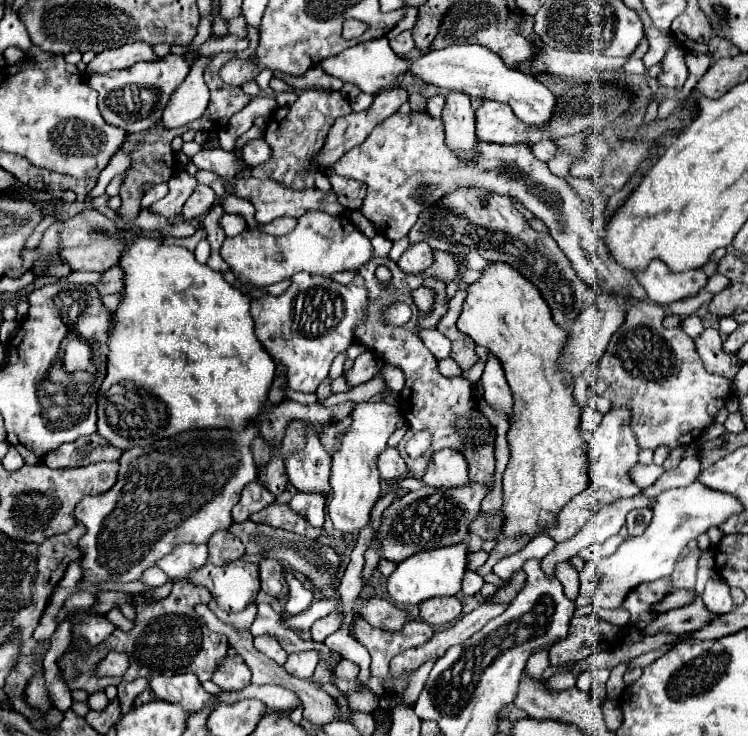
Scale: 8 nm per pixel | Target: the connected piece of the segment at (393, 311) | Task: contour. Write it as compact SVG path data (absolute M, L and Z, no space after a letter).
M392 304L390 310L388 310L388 318L390 318L390 322L394 322L396 326L406 324L406 322L410 320L410 314L412 314L412 310L410 310L408 304Z

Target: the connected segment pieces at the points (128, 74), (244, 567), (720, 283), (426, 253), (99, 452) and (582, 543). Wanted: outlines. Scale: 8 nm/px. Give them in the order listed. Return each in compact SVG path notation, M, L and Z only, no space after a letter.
M168 54L166 58L152 62L152 64L134 64L132 68L126 70L116 70L108 74L98 74L98 72L86 72L84 82L98 92L98 108L102 118L116 126L122 128L124 132L140 132L148 130L154 124L160 122L162 110L170 98L170 94L184 82L184 78L190 72L190 64L184 56Z
M236 560L228 566L214 566L208 562L184 580L192 582L194 586L208 588L220 608L244 610L250 602L256 600L260 590L258 576L258 564Z
M715 274L708 279L707 284L702 289L702 291L717 294L718 292L721 292L726 286L728 286L728 284L728 278L722 276L721 274Z
M414 244L400 256L398 266L406 274L418 274L430 268L432 262L434 262L432 248L428 248L428 244Z
M90 434L74 442L62 444L44 458L44 464L48 468L62 470L62 468L80 468L94 462L116 462L120 460L120 456L122 456L120 448L108 444L108 440L104 440L100 434Z
M638 494L634 498L616 500L608 508L602 508L584 524L584 528L580 528L580 532L576 536L572 536L568 542L564 540L564 542L556 544L556 548L546 558L542 558L542 572L546 576L554 576L554 568L558 562L570 560L582 548L596 544L596 542L604 542L606 538L618 534L624 524L624 518L630 510L642 508L642 506L652 506L652 504L654 504L654 500L644 500L644 496Z

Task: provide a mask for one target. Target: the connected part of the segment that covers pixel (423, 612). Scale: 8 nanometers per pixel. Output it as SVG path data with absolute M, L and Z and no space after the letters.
M456 596L432 598L432 600L424 600L420 604L420 616L422 616L422 620L426 620L428 624L434 624L434 626L450 624L460 614L462 614L462 604L460 604L460 600Z

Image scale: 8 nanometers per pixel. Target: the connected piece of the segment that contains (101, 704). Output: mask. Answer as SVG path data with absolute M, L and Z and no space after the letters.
M99 691L90 694L87 703L92 710L102 710L108 705L109 700L104 691Z

